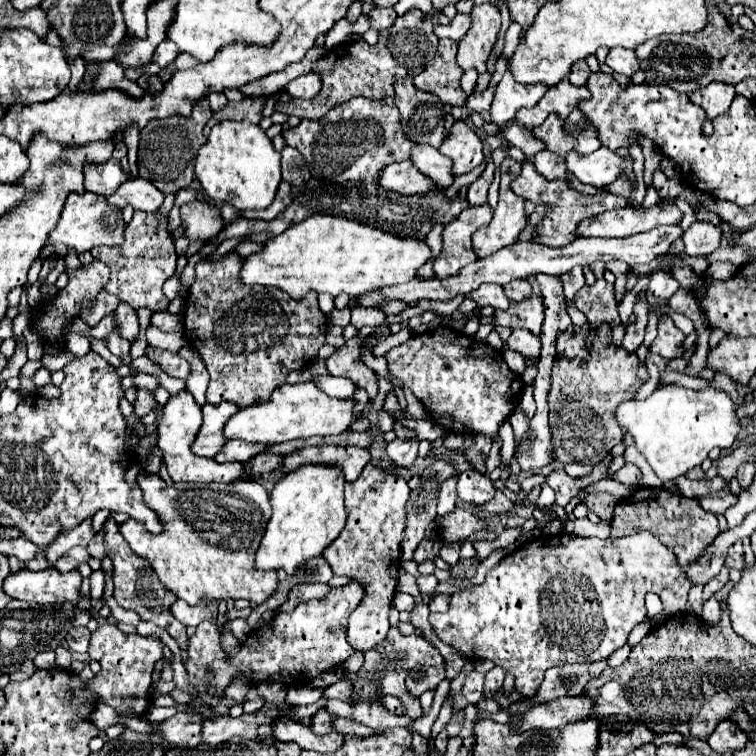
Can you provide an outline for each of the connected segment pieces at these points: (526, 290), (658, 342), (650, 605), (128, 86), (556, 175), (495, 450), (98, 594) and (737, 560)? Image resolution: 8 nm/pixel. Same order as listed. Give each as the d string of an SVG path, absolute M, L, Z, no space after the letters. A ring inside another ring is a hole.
M515 279L513 283L503 285L503 291L509 297L509 301L521 301L531 295L531 283L527 283L525 279Z
M662 317L658 322L657 336L649 348L649 352L661 355L663 359L683 357L683 341L685 335L675 327L669 317Z
M654 593L645 596L645 607L649 617L663 613L663 603L661 603L659 596Z
M103 61L103 63L89 63L89 69L97 71L95 79L95 91L107 91L107 89L117 89L123 91L125 95L139 99L145 95L145 91L135 83L129 81L123 73L123 69L115 61Z
M541 151L541 153L537 153L533 165L535 165L535 169L537 169L545 179L565 179L565 181L567 181L565 159L559 157L559 155L553 155L551 151Z
M495 435L493 447L491 447L491 453L487 459L487 473L491 473L495 467L499 467L499 463L501 463L501 437Z
M103 571L91 573L89 579L91 579L91 599L99 601L99 599L103 597L103 585L105 585L105 581L103 581Z
M738 541L728 549L725 566L730 569L743 570L744 565L743 545L741 541Z

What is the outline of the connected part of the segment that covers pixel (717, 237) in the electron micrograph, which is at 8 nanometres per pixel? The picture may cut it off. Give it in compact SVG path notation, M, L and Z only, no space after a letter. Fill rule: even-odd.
M695 221L683 231L683 243L687 255L709 255L721 243L721 229L709 221Z

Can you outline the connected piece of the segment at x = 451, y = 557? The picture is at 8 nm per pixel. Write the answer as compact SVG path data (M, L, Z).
M457 541L457 543L443 543L443 547L441 547L441 551L439 551L439 557L441 557L443 561L447 561L449 565L457 565L461 545L463 545L461 541Z

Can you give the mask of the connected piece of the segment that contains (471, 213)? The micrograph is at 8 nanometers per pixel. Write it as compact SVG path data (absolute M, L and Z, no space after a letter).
M489 205L467 207L461 211L461 215L453 223L445 225L443 249L439 257L433 259L433 269L437 279L453 277L461 271L461 267L477 261L471 235L477 231L479 225L489 223L491 217L493 217L493 209Z

